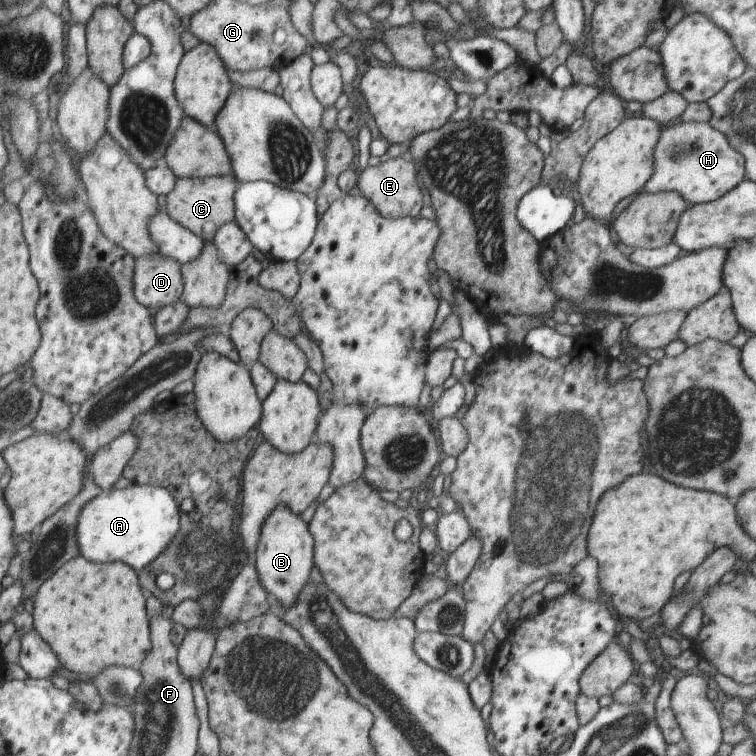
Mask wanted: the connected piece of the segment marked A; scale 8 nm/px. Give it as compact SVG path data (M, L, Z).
M134 483L121 490L104 491L86 505L78 520L78 542L82 555L92 562L128 562L130 566L142 573L168 550L168 546L176 540L180 530L182 530L182 508L174 498L174 494L162 486Z

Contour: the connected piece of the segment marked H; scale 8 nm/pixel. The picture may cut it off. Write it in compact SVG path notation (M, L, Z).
M676 120L664 128L654 148L654 173L644 184L642 194L678 192L690 204L707 203L722 198L734 190L744 178L743 154L728 142L727 135L715 127L696 122Z

